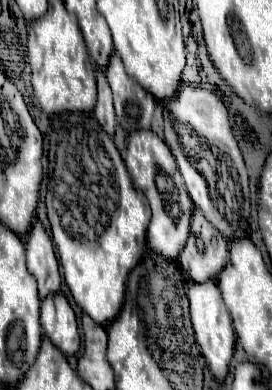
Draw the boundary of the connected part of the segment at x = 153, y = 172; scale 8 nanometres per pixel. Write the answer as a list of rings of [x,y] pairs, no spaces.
[[[152,130],[130,132],[124,162],[132,176],[134,186],[144,192],[144,196],[152,208],[152,220],[148,224],[148,234],[146,234],[148,246],[164,258],[176,258],[182,244],[186,244],[186,236],[190,236],[192,200],[188,196],[184,180],[178,172],[176,160],[170,154],[170,148]]]

